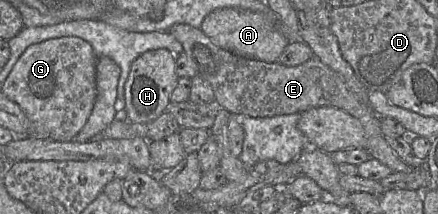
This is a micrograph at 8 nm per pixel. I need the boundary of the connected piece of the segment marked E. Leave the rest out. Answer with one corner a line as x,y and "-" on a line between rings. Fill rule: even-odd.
175,24
168,32
182,44
183,52
194,61
197,75
211,85
215,101
230,114
262,118
302,113
321,106
335,107
360,121
366,136
365,151
370,158
387,166
392,173
412,171
413,168
406,165
385,141
377,115
370,106
361,104
341,77
317,57
313,56
298,66
267,63
224,50
215,45
200,28
188,24

